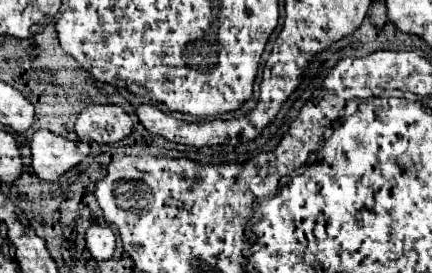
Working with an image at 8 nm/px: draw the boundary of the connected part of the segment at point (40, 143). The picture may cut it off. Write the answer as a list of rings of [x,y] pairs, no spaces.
[[[36,131],[32,137],[32,167],[34,173],[54,183],[64,173],[74,169],[90,155],[90,145],[82,141],[68,141],[50,131]]]

